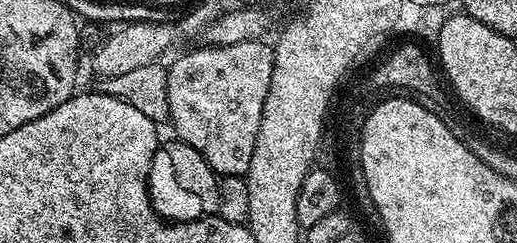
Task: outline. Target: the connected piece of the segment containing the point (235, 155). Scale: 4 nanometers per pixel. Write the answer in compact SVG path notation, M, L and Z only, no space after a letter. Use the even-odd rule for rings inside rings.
M256 40L254 42L242 42L241 44L229 44L228 46L204 45L204 50L191 50L188 54L183 54L175 63L167 66L167 87L169 88L169 108L171 117L170 125L175 125L174 137L180 142L189 144L189 148L197 148L201 156L211 165L216 175L228 178L229 176L244 177L249 172L249 163L253 160L253 148L257 144L257 132L261 128L261 116L265 108L265 96L269 96L269 84L273 76L273 60L275 55L270 45L266 46L266 41Z

